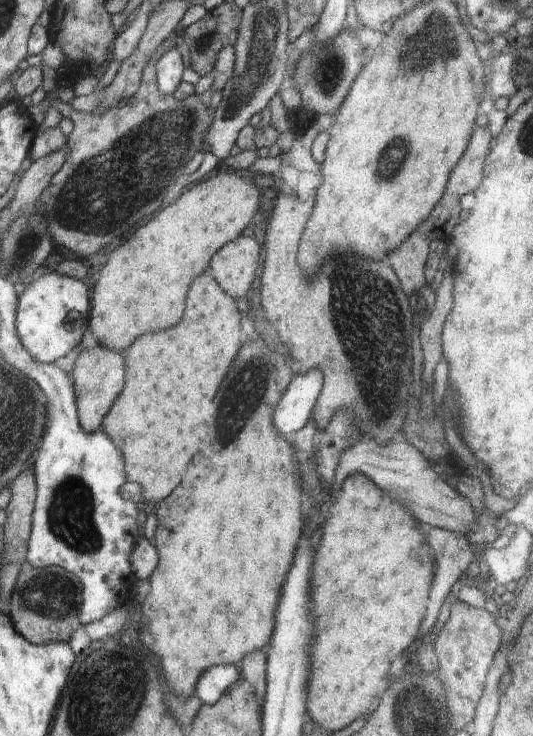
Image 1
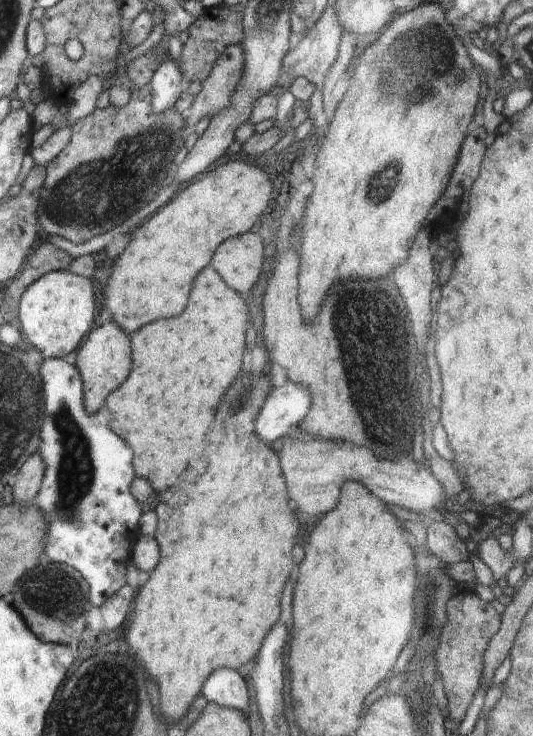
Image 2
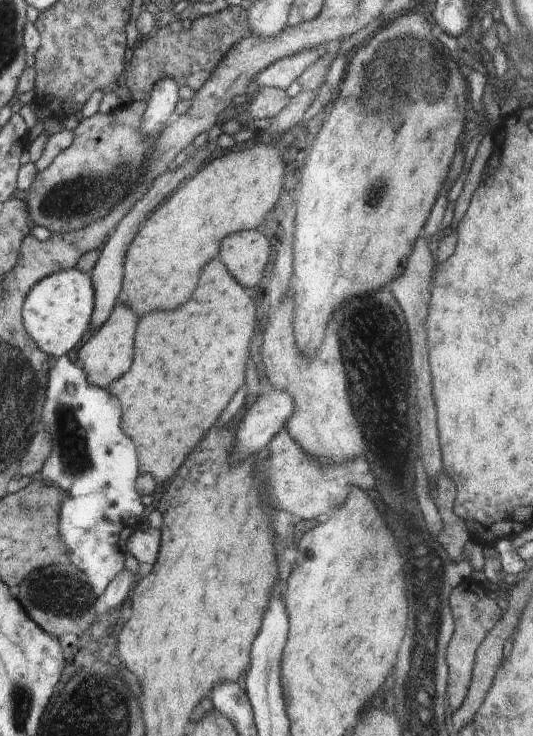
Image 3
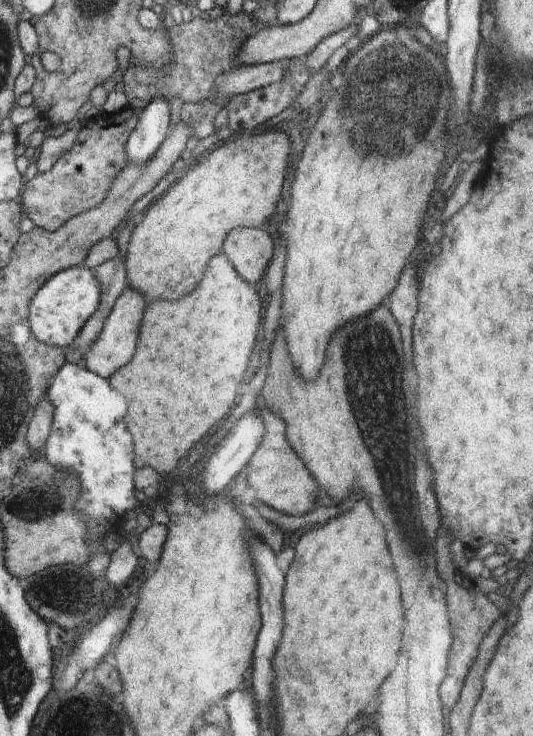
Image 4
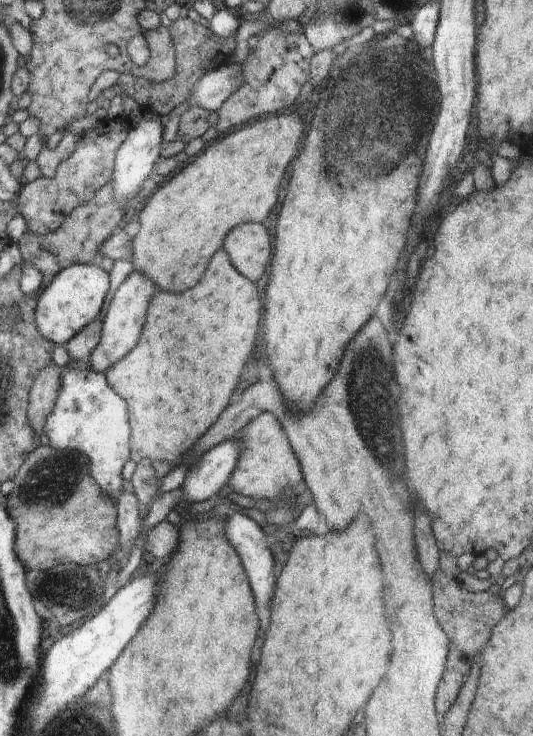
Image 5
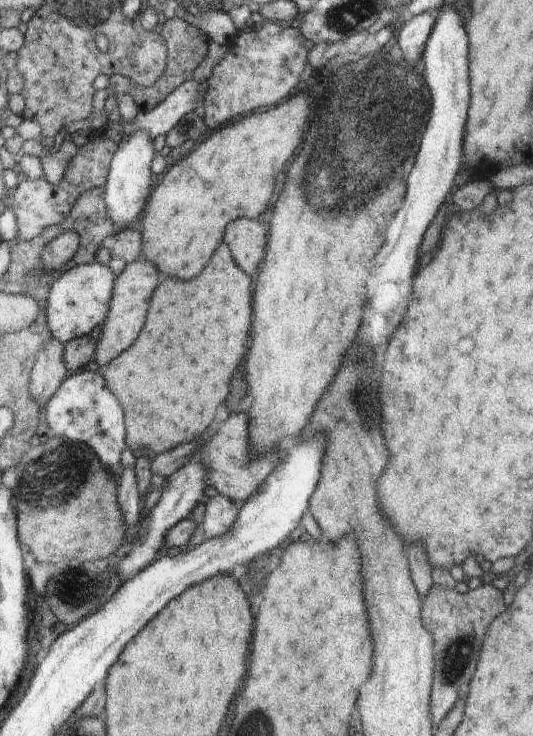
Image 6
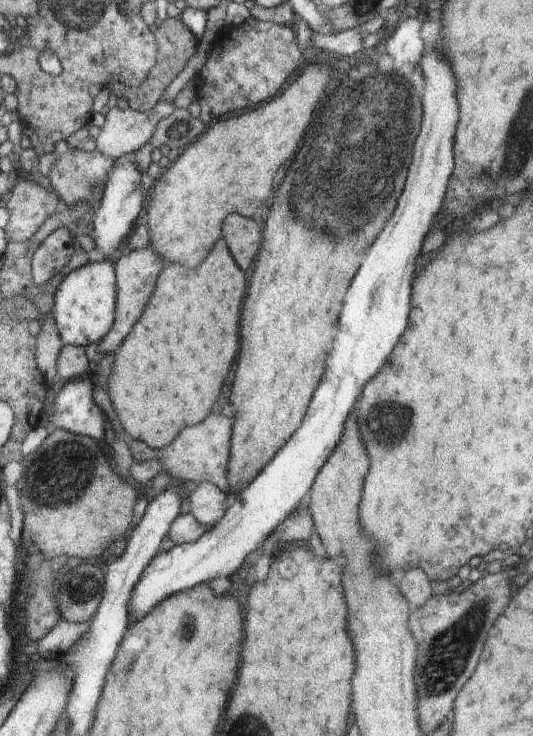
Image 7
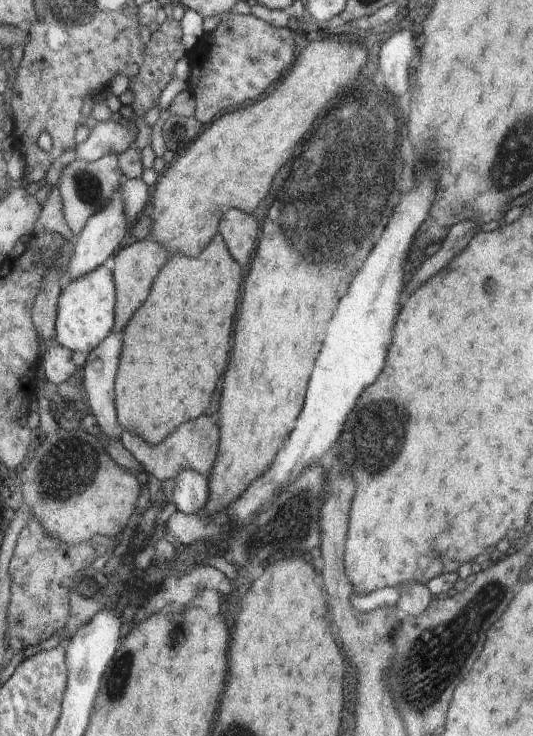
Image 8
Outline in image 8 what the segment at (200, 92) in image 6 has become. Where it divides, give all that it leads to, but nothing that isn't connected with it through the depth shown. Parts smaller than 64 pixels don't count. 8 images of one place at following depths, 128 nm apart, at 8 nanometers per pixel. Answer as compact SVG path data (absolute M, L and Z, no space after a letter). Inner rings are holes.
M114 113L110 120L98 122L85 142L75 147L76 159L84 163L95 162L114 152L117 156L133 145L137 131L135 123L122 119Z

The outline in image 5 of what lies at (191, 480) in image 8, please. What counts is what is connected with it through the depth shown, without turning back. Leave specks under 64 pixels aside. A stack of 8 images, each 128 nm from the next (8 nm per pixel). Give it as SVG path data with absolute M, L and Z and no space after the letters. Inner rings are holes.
M241 509L232 510L227 517L226 528L224 528L226 538L228 538L230 546L232 546L232 548L238 552L238 556L240 556L244 570L246 574L248 574L248 580L250 580L252 594L254 594L254 598L256 598L256 604L258 604L258 606L264 606L264 604L270 600L272 588L274 588L272 568L274 568L275 558L270 550L271 539L253 519L241 512Z

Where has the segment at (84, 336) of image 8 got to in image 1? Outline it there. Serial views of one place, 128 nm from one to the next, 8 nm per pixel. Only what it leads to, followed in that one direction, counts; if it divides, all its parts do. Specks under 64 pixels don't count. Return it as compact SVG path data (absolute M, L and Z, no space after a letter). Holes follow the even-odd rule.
M55 270L37 274L17 298L15 323L22 348L40 364L56 362L76 348L86 335L90 309L90 292L85 282L62 276Z

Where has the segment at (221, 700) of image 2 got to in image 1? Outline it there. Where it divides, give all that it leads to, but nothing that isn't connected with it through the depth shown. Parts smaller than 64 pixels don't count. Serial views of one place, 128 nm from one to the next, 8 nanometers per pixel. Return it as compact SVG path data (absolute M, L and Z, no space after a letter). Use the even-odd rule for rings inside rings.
M234 665L212 666L202 672L193 694L201 702L213 705L230 688L230 684L238 682L238 678L240 673Z

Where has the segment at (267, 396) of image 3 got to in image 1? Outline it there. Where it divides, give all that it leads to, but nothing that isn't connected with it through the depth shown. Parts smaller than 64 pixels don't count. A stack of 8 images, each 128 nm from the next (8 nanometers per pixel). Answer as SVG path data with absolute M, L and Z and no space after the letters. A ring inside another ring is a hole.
M308 370L306 374L294 373L272 418L274 428L280 436L300 430L313 418L323 380L324 374L320 370Z

